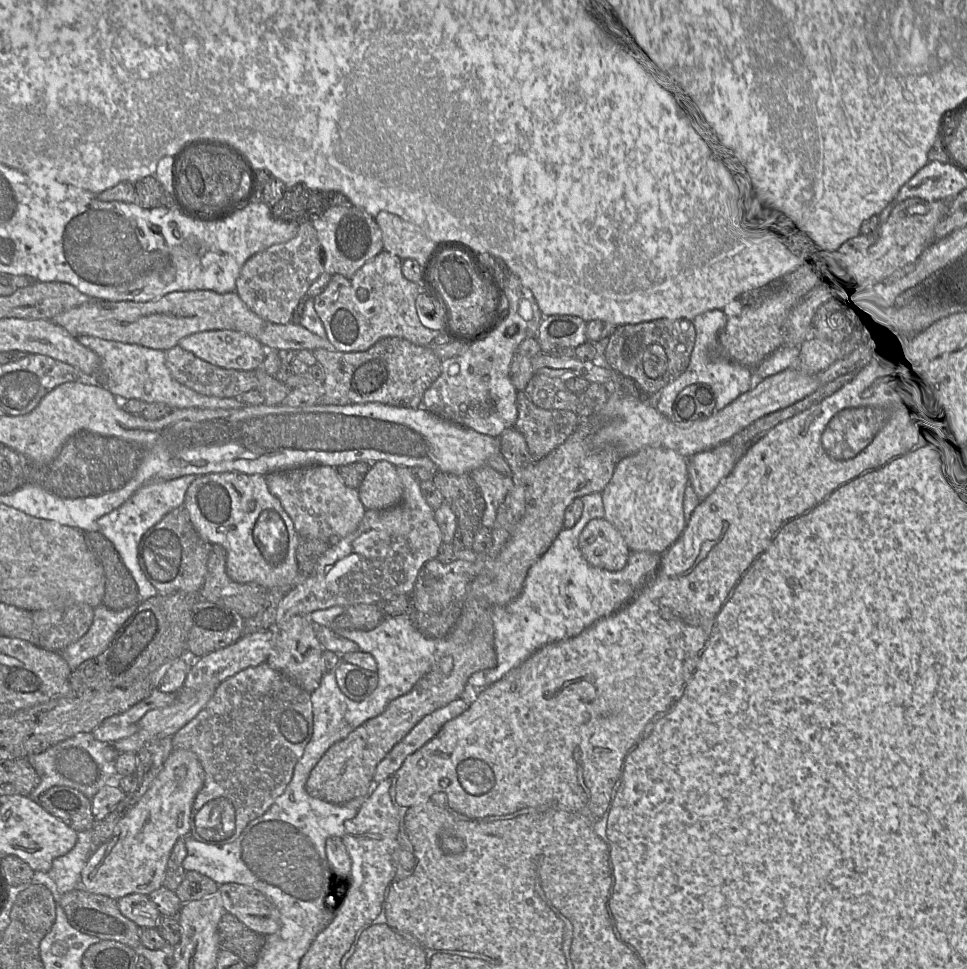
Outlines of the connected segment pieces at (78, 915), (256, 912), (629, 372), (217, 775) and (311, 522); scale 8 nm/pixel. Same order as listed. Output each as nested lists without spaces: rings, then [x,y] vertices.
[[[74,889],[61,894],[59,904],[63,908],[71,926],[80,932],[98,937],[100,940],[117,941],[133,949],[141,946],[140,927],[120,912],[117,900],[87,890]]]
[[[226,883],[218,892],[226,912],[233,914],[249,929],[262,934],[273,934],[280,929],[280,912],[260,891],[251,886]]]
[[[656,319],[618,326],[605,350],[607,365],[631,379],[645,396],[652,396],[678,378],[688,367],[696,338],[695,327],[686,319]]]
[[[263,663],[255,667],[247,668],[223,681],[216,688],[214,695],[198,715],[172,737],[174,750],[184,749],[193,752],[198,757],[205,772],[204,785],[198,792],[193,803],[190,816],[191,829],[189,836],[199,842],[210,845],[222,845],[235,841],[250,822],[266,813],[266,811],[268,811],[268,809],[274,804],[275,800],[283,794],[292,779],[295,765],[302,757],[312,735],[313,711],[311,694],[283,674],[271,668],[268,664]]]
[[[306,466],[266,476],[272,495],[279,499],[299,537],[315,538],[330,545],[353,533],[366,512],[358,491],[346,486],[331,466]]]

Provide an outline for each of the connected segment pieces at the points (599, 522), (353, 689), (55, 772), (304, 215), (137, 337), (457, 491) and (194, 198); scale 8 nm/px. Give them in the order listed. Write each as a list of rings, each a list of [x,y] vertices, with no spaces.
[[[604,517],[588,522],[579,536],[578,549],[590,565],[608,571],[622,570],[631,553],[623,536]]]
[[[341,661],[334,669],[334,675],[341,692],[354,702],[368,698],[378,685],[375,672]]]
[[[79,733],[44,752],[31,755],[27,759],[39,775],[40,783],[28,797],[38,802],[40,796],[51,787],[67,786],[93,799],[102,787],[117,784],[118,775],[115,766],[120,754],[113,747],[113,743],[100,742],[92,733]]]
[[[295,185],[285,188],[271,211],[272,217],[278,221],[300,225],[313,222],[329,208],[341,205],[352,205],[342,193],[311,190],[304,185]]]
[[[212,291],[172,292],[155,301],[144,303],[133,301],[91,300],[55,316],[51,321],[65,328],[72,336],[92,336],[104,340],[137,344],[143,347],[168,351],[179,341],[192,334],[211,330],[234,330],[256,337],[264,328],[265,321],[252,312],[235,291],[217,294]]]
[[[436,472],[432,481],[454,512],[458,527],[472,531],[479,529],[484,502],[470,474]]]
[[[194,142],[176,157],[173,187],[178,207],[201,217],[216,217],[228,213],[249,199],[252,170],[233,148],[216,142]]]

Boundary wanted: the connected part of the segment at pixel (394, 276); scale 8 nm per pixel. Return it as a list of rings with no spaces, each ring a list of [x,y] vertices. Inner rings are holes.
[[[381,251],[366,262],[351,278],[331,276],[324,291],[314,298],[326,337],[339,352],[362,352],[383,338],[399,337],[432,348],[433,339],[441,331],[422,325],[416,312],[416,299],[421,294],[418,283],[407,280],[401,271],[402,259]]]

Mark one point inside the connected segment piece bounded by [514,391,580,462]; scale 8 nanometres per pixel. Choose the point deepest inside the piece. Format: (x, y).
(544, 430)

